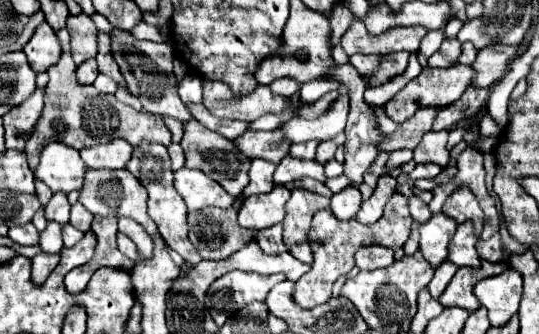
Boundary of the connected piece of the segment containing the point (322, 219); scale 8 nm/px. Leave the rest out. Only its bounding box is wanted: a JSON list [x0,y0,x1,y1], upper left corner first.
[293,191,413,309]

